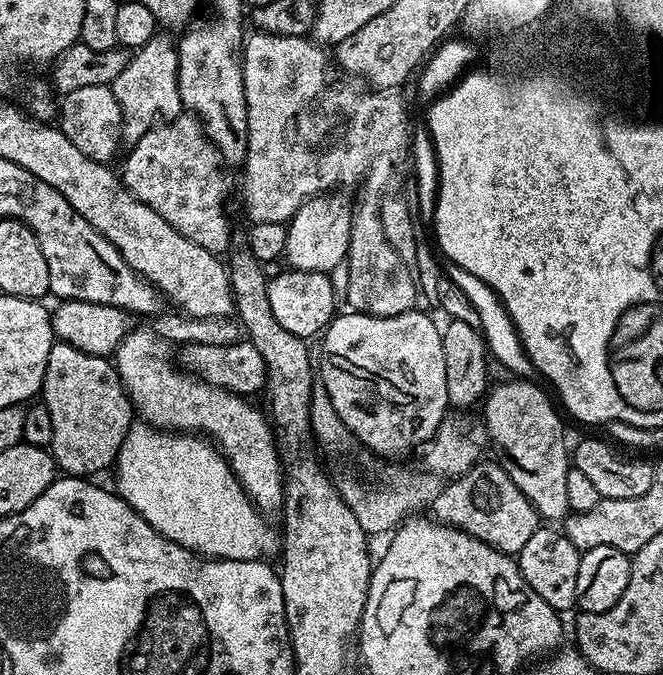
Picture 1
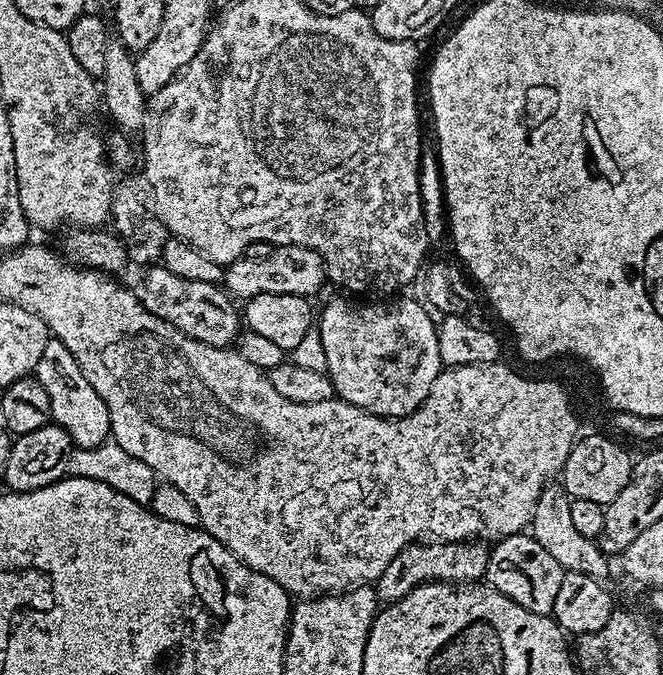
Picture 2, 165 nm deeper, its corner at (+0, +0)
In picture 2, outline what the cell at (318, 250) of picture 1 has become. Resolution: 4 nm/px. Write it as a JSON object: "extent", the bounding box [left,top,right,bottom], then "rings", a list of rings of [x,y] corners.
{"extent":[222,244,326,302],"rings":[[[281,244],[261,260],[241,258],[227,265],[222,284],[233,297],[241,296],[244,302],[258,294],[298,294],[312,298],[326,284],[324,259],[314,249],[301,244]]]}

